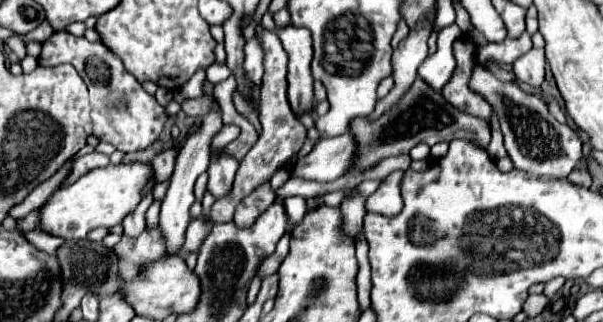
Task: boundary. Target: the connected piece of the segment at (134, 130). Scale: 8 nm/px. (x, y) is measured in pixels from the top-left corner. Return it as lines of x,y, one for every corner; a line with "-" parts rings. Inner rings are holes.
66,31
54,33
50,39
42,43
42,53
36,59
38,65
52,67
70,63
76,67
82,81
88,85
90,91
90,105
92,105
92,135
100,141
114,145
122,153
142,151
152,145
168,121
168,113
158,101
148,95
142,85
124,69
122,61
100,41
90,43
84,37
76,37

